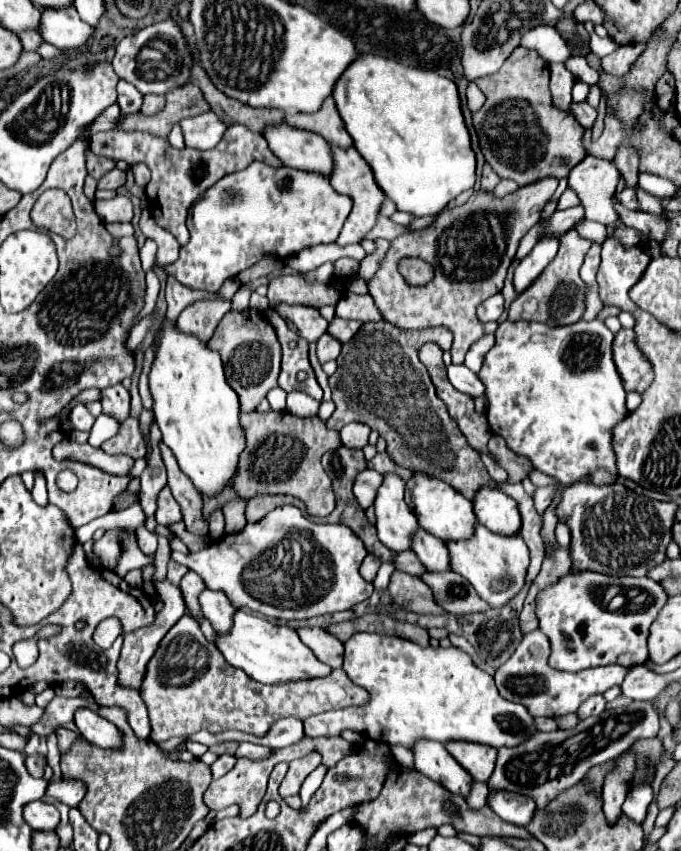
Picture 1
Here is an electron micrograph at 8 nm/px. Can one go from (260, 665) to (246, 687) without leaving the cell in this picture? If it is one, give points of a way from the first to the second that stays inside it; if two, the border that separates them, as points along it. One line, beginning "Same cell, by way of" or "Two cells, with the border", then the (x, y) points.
Two cells, with the border (214, 643), (217, 646), (218, 652), (221, 652), (224, 660), (229, 665), (242, 669), (253, 681), (274, 685), (289, 681), (313, 679)

